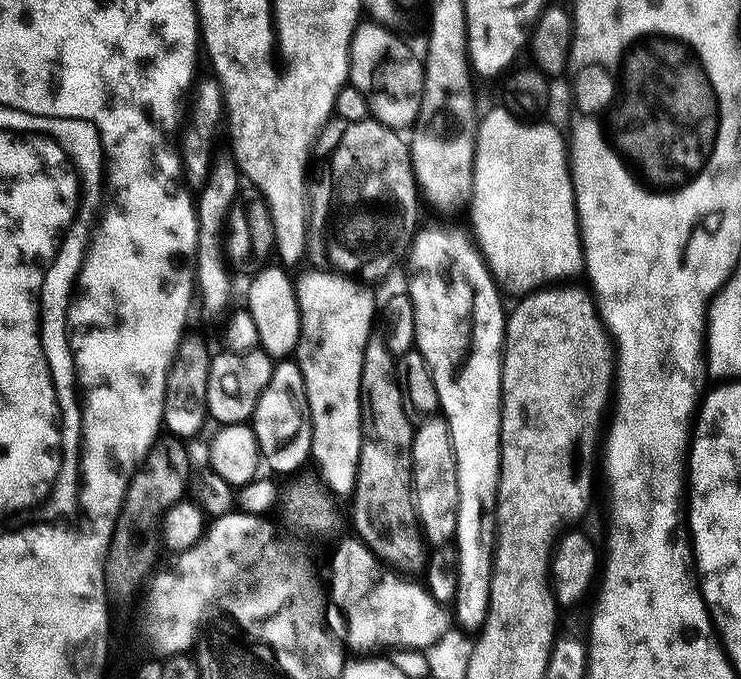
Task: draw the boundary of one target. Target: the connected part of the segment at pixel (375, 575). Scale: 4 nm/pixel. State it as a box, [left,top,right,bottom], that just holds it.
[330,538,450,654]

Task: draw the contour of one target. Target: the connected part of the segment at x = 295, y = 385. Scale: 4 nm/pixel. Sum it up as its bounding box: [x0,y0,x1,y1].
[250,358,312,472]

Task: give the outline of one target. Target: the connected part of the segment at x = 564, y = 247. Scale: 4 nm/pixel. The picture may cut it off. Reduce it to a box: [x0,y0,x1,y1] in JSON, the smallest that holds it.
[470,107,584,294]

